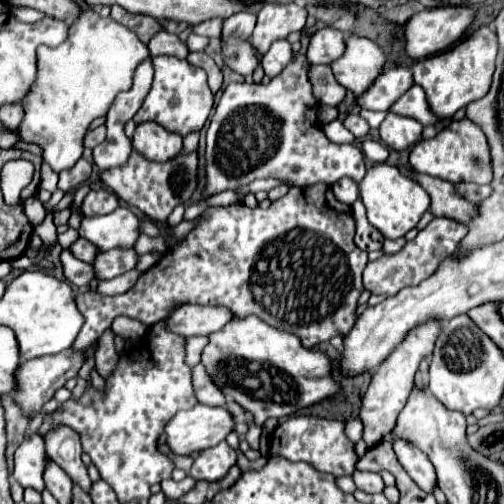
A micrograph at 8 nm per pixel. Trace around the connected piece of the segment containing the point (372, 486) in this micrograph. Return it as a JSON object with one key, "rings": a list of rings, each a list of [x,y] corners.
{"rings":[[[355,470],[353,472],[353,482],[355,482],[355,486],[359,490],[363,490],[367,494],[383,492],[383,486],[385,486],[383,480],[381,480],[381,476],[375,474],[375,472],[359,472],[359,470]]]}

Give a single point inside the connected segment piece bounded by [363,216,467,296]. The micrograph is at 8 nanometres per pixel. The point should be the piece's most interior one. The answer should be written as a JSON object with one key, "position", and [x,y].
{"position":[418,259]}

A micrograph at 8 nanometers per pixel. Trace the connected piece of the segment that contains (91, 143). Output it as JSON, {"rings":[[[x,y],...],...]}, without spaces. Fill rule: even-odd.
{"rings":[[[105,124],[103,126],[99,126],[99,128],[95,128],[93,132],[89,132],[87,136],[85,136],[85,148],[95,148],[97,144],[101,144],[101,140],[105,138]]]}

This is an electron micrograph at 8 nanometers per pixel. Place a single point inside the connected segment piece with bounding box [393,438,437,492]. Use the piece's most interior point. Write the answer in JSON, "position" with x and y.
{"position":[410,457]}

